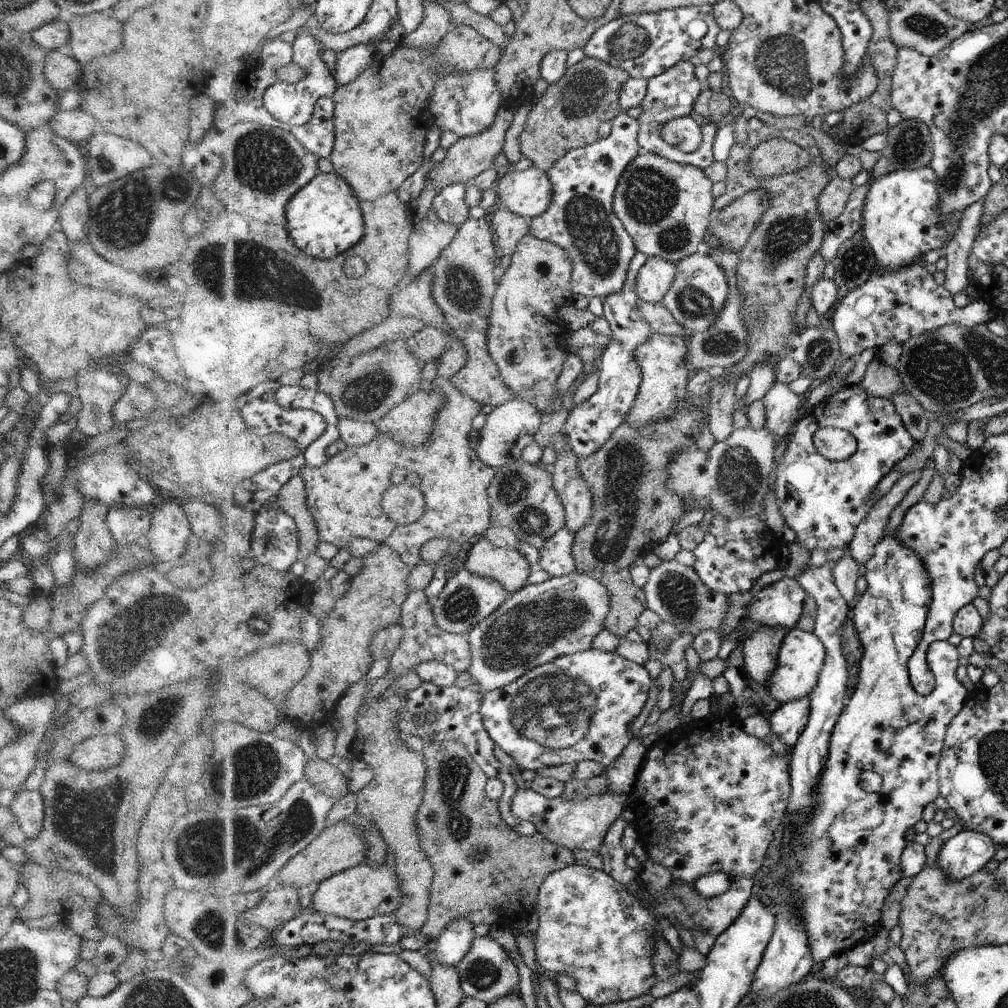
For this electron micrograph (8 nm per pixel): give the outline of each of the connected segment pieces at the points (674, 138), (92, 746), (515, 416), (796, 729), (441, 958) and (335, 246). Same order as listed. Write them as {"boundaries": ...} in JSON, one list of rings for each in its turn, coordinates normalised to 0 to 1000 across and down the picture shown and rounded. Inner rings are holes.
{"boundaries":[[[[688,113],[665,119],[657,125],[655,135],[663,143],[678,149],[680,152],[688,151],[694,145],[697,137],[694,120]]],[[[98,729],[75,740],[70,755],[79,763],[106,764],[121,756],[124,738],[117,729]]],[[[515,395],[489,404],[488,409],[482,413],[482,421],[475,429],[476,440],[471,446],[480,460],[492,466],[517,454],[520,444],[530,439],[530,431],[539,418],[539,411],[530,401]]],[[[805,691],[786,694],[777,698],[762,709],[765,726],[768,726],[779,738],[781,744],[786,744],[793,737],[804,709]]],[[[456,909],[450,917],[446,917],[446,921],[442,921],[435,932],[435,956],[456,958],[456,954],[466,946],[468,933],[475,923],[468,918],[464,909]]],[[[333,171],[317,172],[304,187],[300,187],[286,202],[288,234],[294,240],[294,244],[306,254],[319,259],[333,256],[351,246],[364,232],[363,215],[358,202],[359,198],[353,192],[352,187],[340,175]]]]}

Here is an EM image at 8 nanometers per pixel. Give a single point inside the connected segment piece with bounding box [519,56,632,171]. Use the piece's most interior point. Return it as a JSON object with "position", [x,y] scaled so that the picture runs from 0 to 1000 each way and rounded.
{"position":[564,114]}

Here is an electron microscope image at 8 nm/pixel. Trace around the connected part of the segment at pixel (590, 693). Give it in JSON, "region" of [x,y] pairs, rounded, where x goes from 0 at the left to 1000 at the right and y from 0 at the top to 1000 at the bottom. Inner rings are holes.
{"region":[[[583,643],[566,650],[555,651],[547,658],[526,664],[502,682],[484,686],[477,694],[477,713],[482,726],[518,764],[537,764],[563,756],[591,754],[600,762],[610,758],[627,732],[627,716],[635,710],[647,673],[639,661],[623,657],[610,646]]]}

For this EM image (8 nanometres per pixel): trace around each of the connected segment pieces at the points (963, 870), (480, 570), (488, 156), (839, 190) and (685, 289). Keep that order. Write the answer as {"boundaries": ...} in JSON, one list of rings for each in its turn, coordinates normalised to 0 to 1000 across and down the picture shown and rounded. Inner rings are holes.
{"boundaries":[[[[955,823],[936,836],[930,856],[942,873],[956,873],[976,862],[988,844],[989,839],[978,827]]],[[[480,532],[468,542],[463,552],[463,557],[460,562],[466,563],[468,569],[476,571],[476,573],[484,573],[484,575],[492,575],[496,577],[500,583],[504,585],[504,590],[515,586],[516,583],[524,580],[524,569],[526,569],[526,562],[522,558],[522,554],[515,547],[493,543],[488,540]]],[[[498,104],[494,113],[492,113],[490,123],[484,129],[480,129],[478,133],[472,133],[472,135],[456,137],[452,143],[448,144],[441,159],[434,163],[426,173],[427,181],[429,181],[433,189],[439,189],[440,187],[444,187],[448,183],[468,183],[472,175],[489,166],[488,161],[490,161],[492,153],[496,153],[498,147],[500,147],[502,129],[506,127],[506,123],[510,119],[510,113],[511,111]]],[[[827,175],[823,182],[817,186],[817,190],[813,196],[813,214],[817,218],[827,218],[837,210],[839,202],[843,198],[843,192],[848,188],[844,179]]],[[[696,248],[673,258],[670,263],[669,278],[659,293],[657,301],[683,331],[698,329],[710,320],[723,296],[723,286],[718,269],[706,253],[699,252]]]]}

